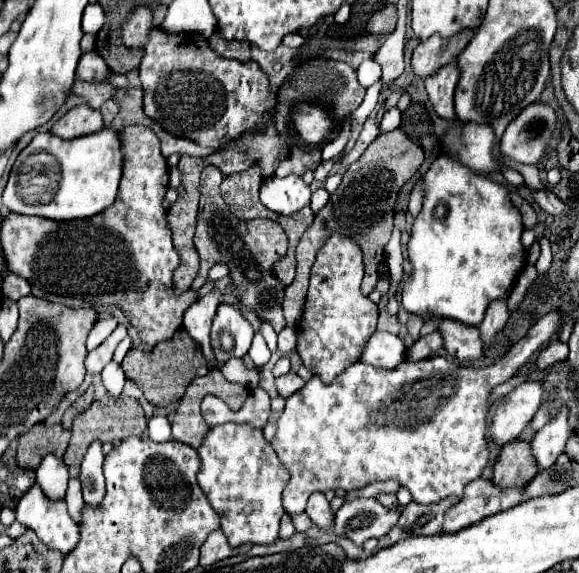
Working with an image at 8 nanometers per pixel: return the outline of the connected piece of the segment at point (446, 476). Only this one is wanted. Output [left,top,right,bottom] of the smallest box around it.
[272,311,562,515]

